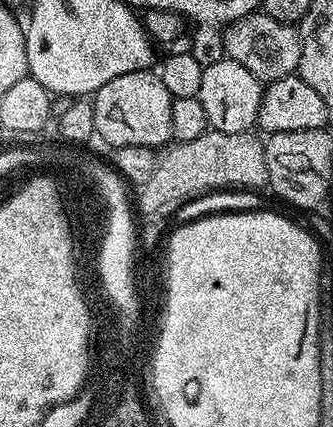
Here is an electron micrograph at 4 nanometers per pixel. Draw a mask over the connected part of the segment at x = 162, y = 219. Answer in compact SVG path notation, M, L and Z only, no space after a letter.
M209 129L202 137L194 137L194 141L173 142L163 152L165 155L157 162L154 177L139 188L138 235L145 248L155 248L156 242L165 238L168 222L173 222L176 210L186 201L207 195L209 191L269 186L265 144L254 136L252 133L222 133Z

